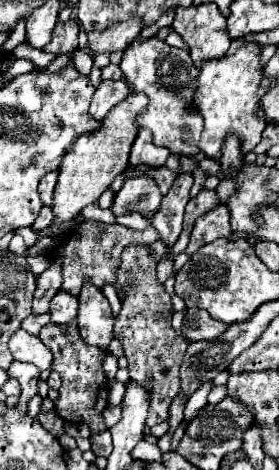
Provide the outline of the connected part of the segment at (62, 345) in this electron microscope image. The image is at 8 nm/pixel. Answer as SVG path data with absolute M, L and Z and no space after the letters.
M76 319L68 325L58 325L58 323L44 325L40 331L40 339L50 347L54 355L54 363L50 369L58 371L62 377L62 387L58 389L60 397L54 401L56 413L68 423L88 425L92 437L106 431L102 411L108 405L108 379L102 369L102 361L108 353L100 347L90 347L88 343L84 343Z

